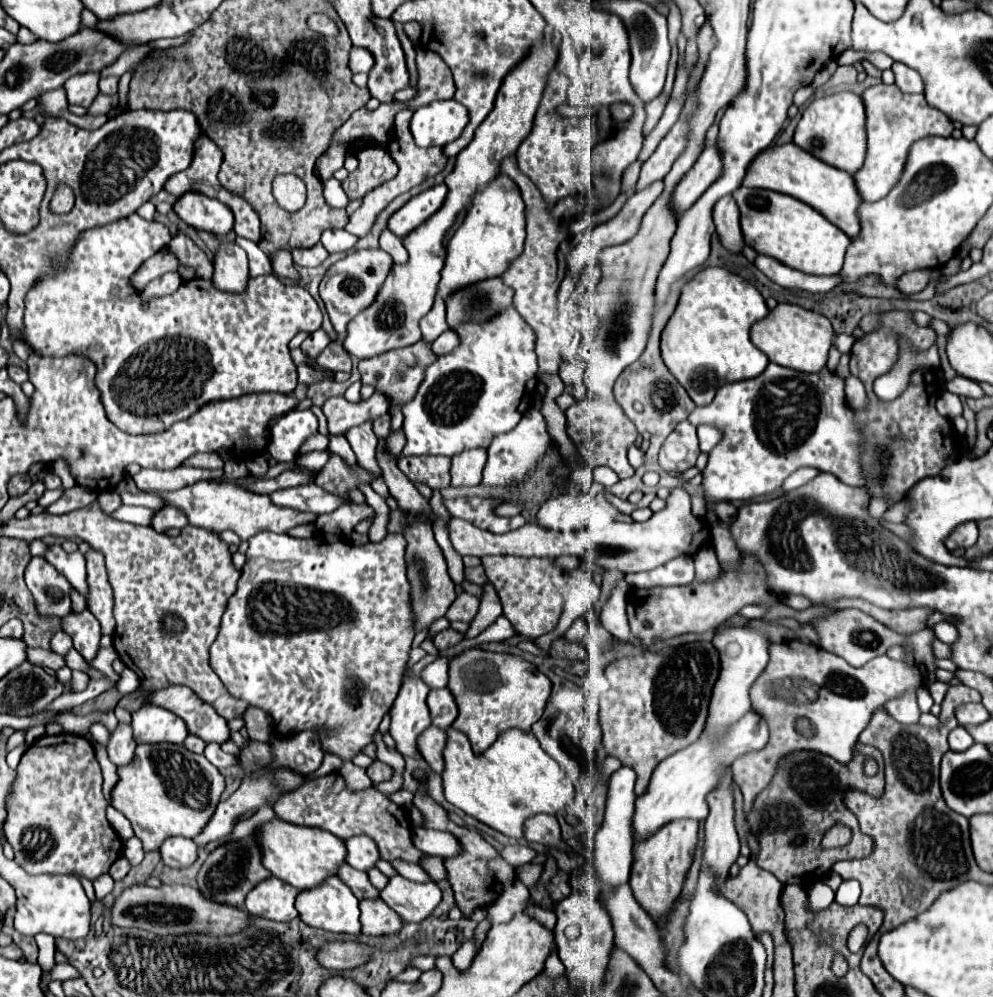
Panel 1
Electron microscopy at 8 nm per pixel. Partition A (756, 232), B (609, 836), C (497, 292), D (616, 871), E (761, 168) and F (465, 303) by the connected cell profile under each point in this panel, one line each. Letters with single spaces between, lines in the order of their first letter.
A
B D
C F
E

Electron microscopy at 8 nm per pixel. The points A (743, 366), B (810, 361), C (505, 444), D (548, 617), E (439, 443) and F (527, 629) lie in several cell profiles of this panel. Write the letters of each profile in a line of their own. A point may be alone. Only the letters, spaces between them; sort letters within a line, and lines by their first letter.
A
B
C
D F
E

